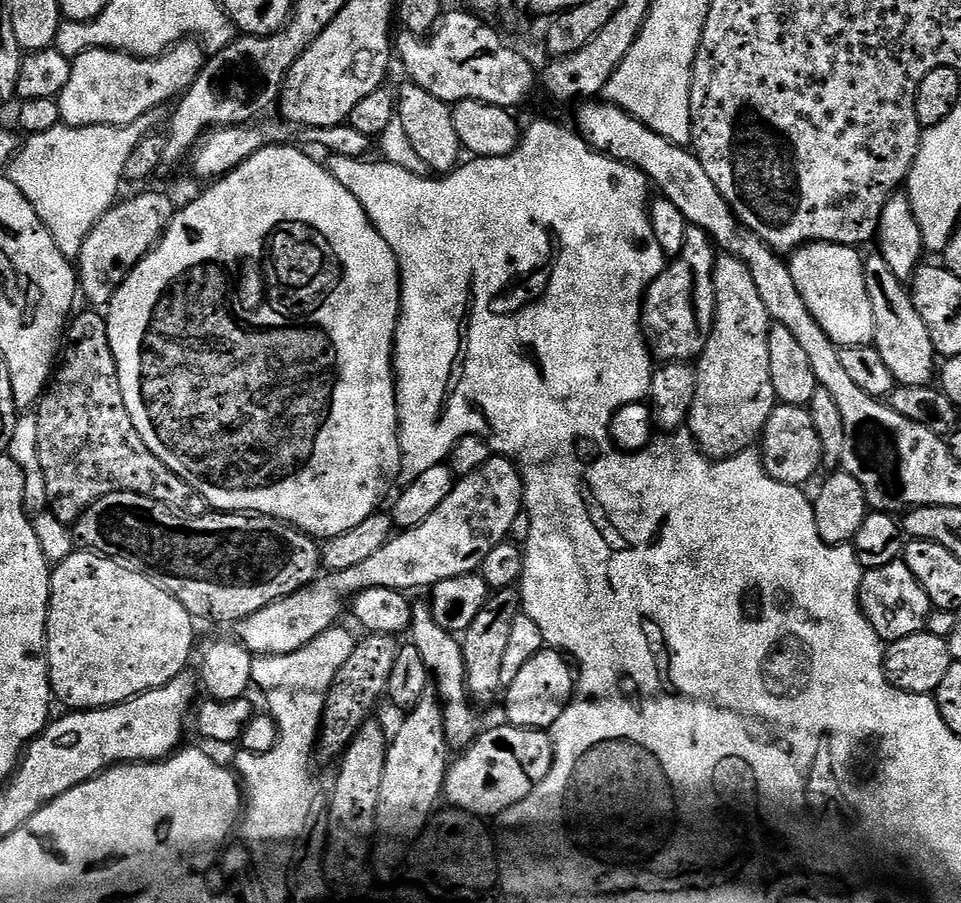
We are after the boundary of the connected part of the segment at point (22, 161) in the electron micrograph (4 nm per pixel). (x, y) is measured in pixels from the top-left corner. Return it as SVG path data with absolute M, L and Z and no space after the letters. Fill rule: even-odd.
M147 119L136 120L132 124L99 124L98 126L86 126L85 128L66 128L59 127L54 130L46 130L37 136L29 135L28 140L23 141L22 147L17 151L16 155L12 157L12 161L8 164L6 175L8 179L14 182L14 186L18 186L18 190L22 190L22 194L30 202L30 206L34 206L34 214L38 214L38 218L46 226L46 230L50 230L50 234L54 238L54 242L58 246L58 250L62 250L62 254L69 258L79 256L82 250L82 242L86 242L86 234L90 234L90 230L98 222L98 218L102 214L106 214L106 210L110 210L112 205L117 203L118 195L116 191L119 190L120 184L124 180L124 167L126 166L126 158L130 158L130 150L134 150L134 146L138 146L140 137L149 131Z

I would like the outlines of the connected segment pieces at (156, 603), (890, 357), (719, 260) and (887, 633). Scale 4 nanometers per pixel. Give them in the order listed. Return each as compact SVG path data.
M73 550L52 568L44 650L52 695L59 703L61 700L68 704L64 706L69 709L102 708L109 703L110 698L120 698L133 690L147 689L153 681L165 675L163 672L175 660L182 659L192 646L194 617L186 610L179 595L175 591L167 592L146 573L135 572L124 564L127 563L102 556L99 552Z
M872 254L872 257L869 255L865 259L864 277L866 278L866 290L870 294L870 306L874 306L874 318L876 319L874 347L878 350L878 354L882 354L886 366L890 366L897 384L906 386L932 384L938 372L936 347L930 338L930 330L926 330L926 322L922 322L922 314L918 314L918 310L914 306L912 293L906 287L905 281L900 280L898 274L894 274L894 270L890 270L890 266L886 266L886 258L882 258L878 254Z
M717 255L714 266L716 320L704 352L695 361L698 386L687 427L709 457L741 455L764 435L764 427L777 406L774 382L770 382L770 342L772 315L758 294L754 274L737 256Z
M903 559L890 562L886 566L869 568L860 578L860 608L864 617L874 626L880 639L891 642L898 638L906 638L915 632L925 631L928 615L933 607L926 590L910 574L910 566L904 564Z

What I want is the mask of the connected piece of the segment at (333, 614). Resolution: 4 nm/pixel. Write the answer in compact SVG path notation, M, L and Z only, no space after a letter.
M493 455L491 460L478 466L478 470L474 470L469 476L459 477L455 486L450 490L450 494L446 494L446 502L442 502L442 506L438 506L434 514L430 514L428 518L418 522L413 528L397 531L391 540L386 541L378 550L374 550L374 554L370 554L362 562L349 568L332 570L324 574L328 576L317 575L315 577L317 580L313 584L308 584L305 588L298 589L297 592L288 592L285 596L278 597L277 600L270 601L269 599L263 606L249 611L239 621L241 622L239 639L245 648L256 654L283 654L303 647L313 636L335 625L339 621L336 619L339 618L340 611L343 608L345 611L349 597L363 588L386 586L387 588L409 590L408 588L414 584L426 583L427 585L429 581L441 574L463 573L469 566L483 560L484 555L494 546L509 539L514 526L514 518L518 518L523 508L524 479L520 477L519 468L503 455Z

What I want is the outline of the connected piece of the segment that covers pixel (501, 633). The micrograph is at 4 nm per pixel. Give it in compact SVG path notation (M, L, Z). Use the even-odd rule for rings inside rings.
M515 587L502 588L493 591L488 601L478 610L474 622L463 629L460 646L462 657L465 658L465 674L468 679L468 689L477 701L492 700L496 691L501 691L502 657L506 654L506 641L510 638L510 626L521 611L520 593Z

